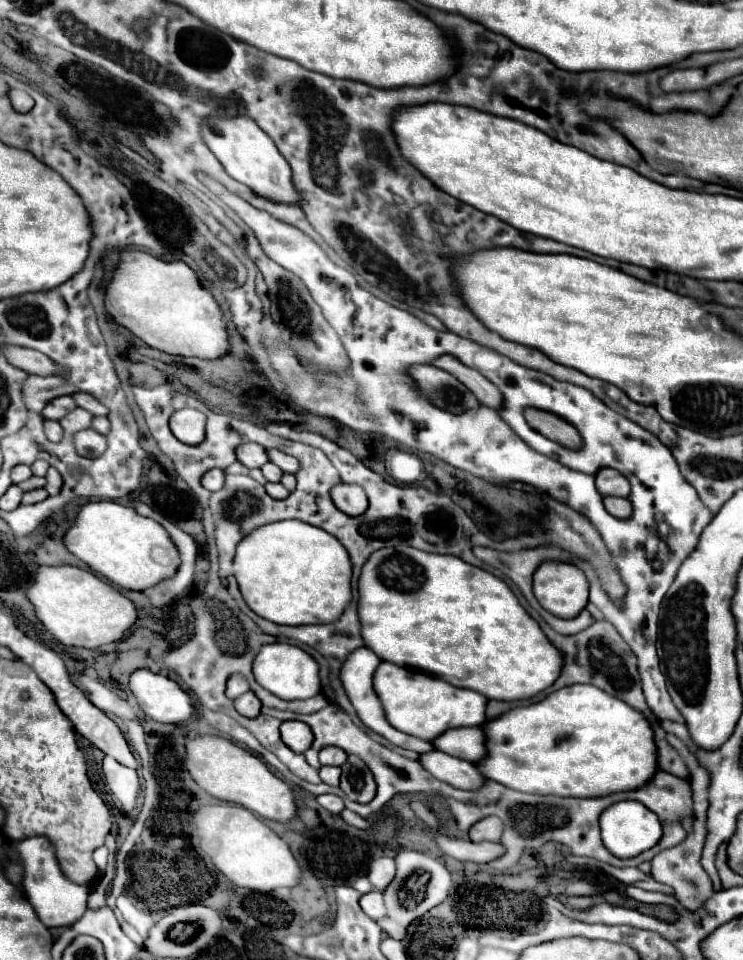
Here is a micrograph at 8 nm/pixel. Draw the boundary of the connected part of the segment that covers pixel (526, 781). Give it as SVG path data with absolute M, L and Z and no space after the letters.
M574 684L560 688L538 704L512 708L494 720L486 720L480 728L486 740L486 758L476 762L476 768L480 768L486 780L494 780L518 792L564 798L606 796L612 792L636 790L656 772L656 746L648 720L638 710L596 686Z

